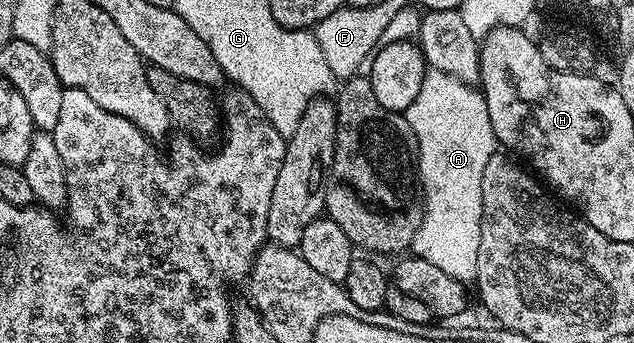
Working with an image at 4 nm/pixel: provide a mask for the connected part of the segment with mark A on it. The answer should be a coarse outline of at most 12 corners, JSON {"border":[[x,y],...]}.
{"border":[[429,70],[414,97],[424,216],[415,258],[471,284],[482,172],[483,94]]}

